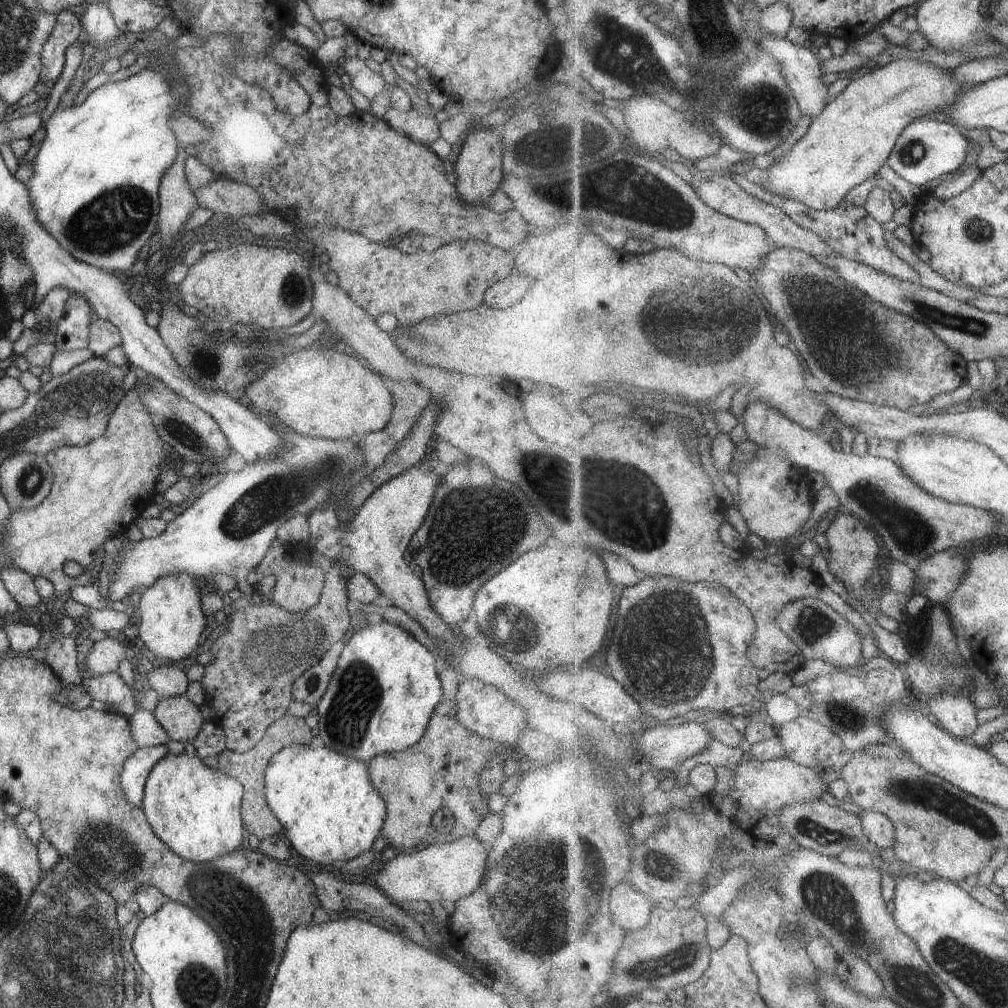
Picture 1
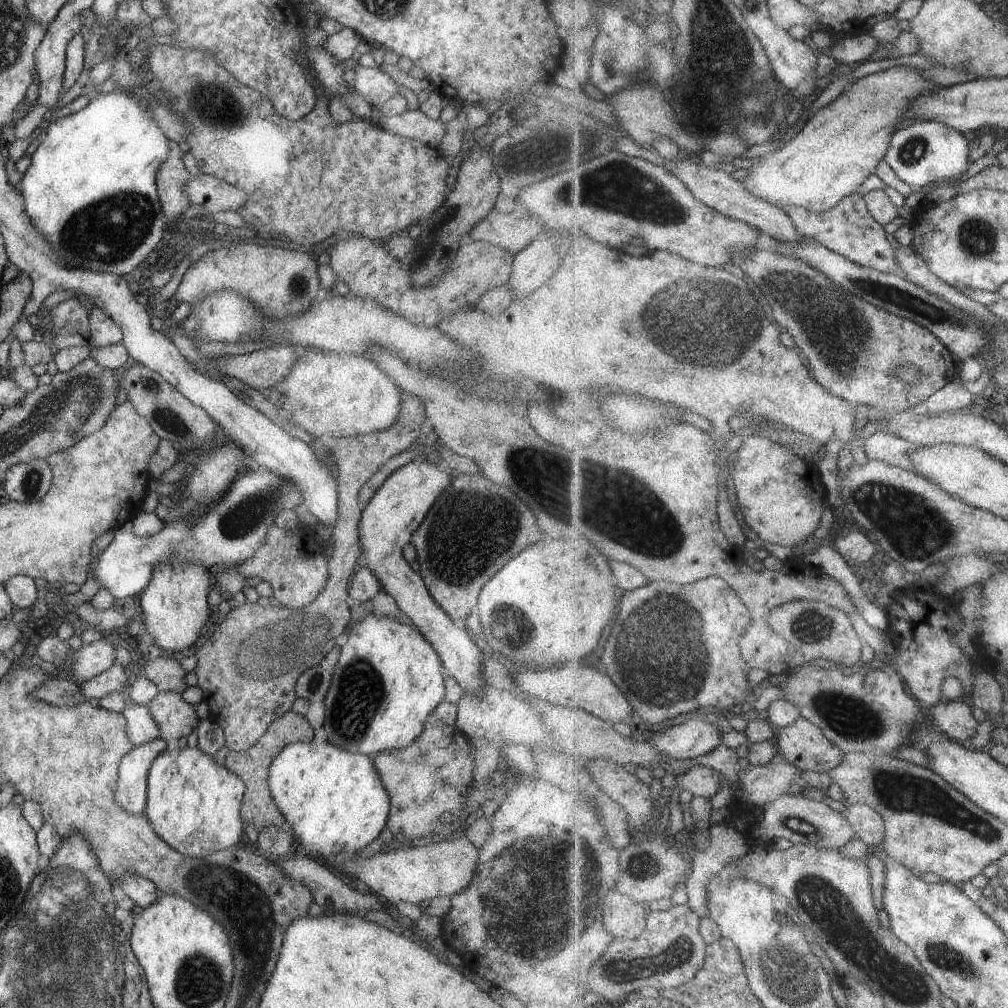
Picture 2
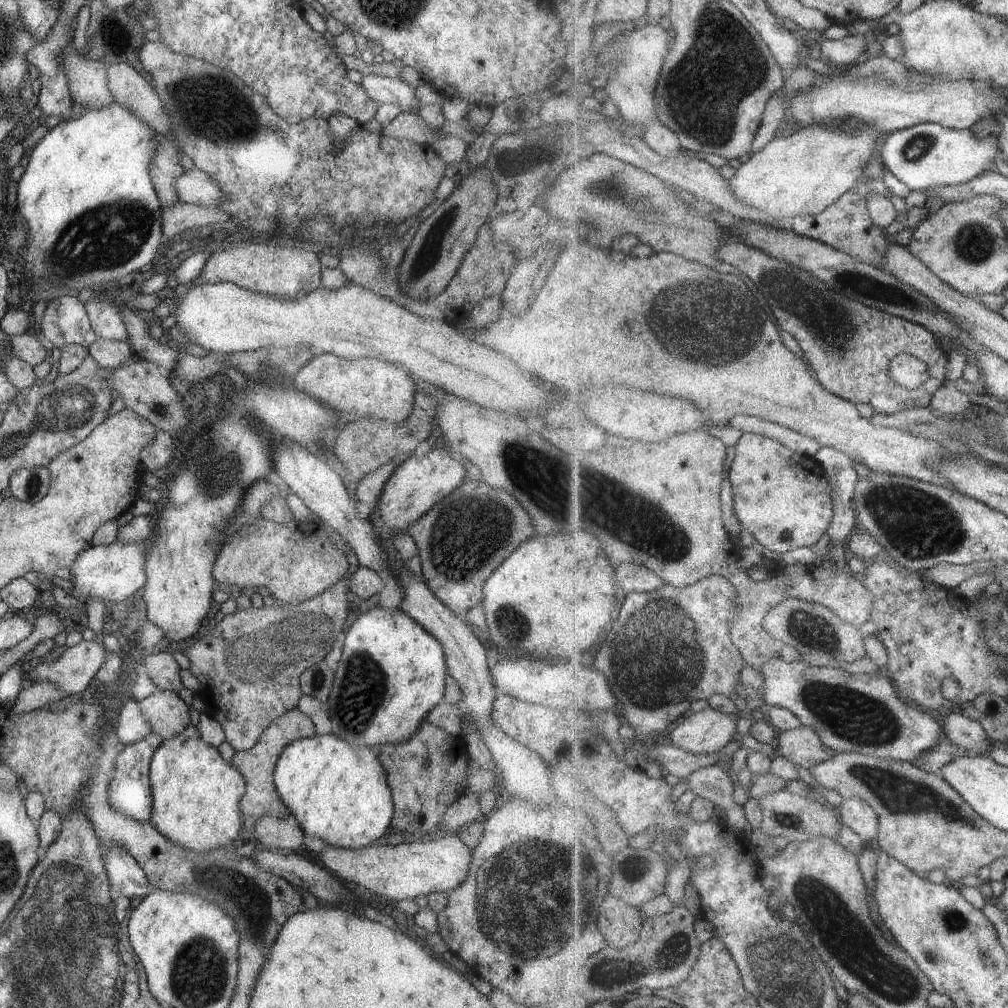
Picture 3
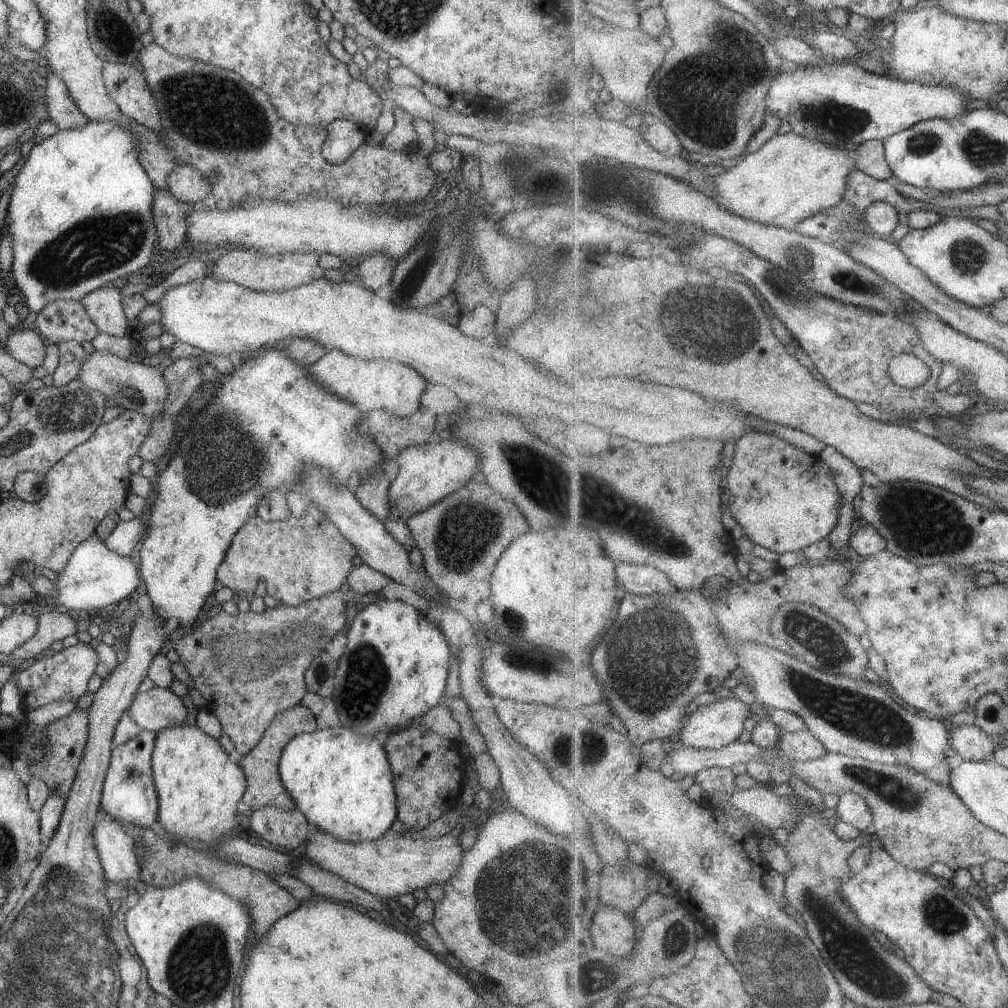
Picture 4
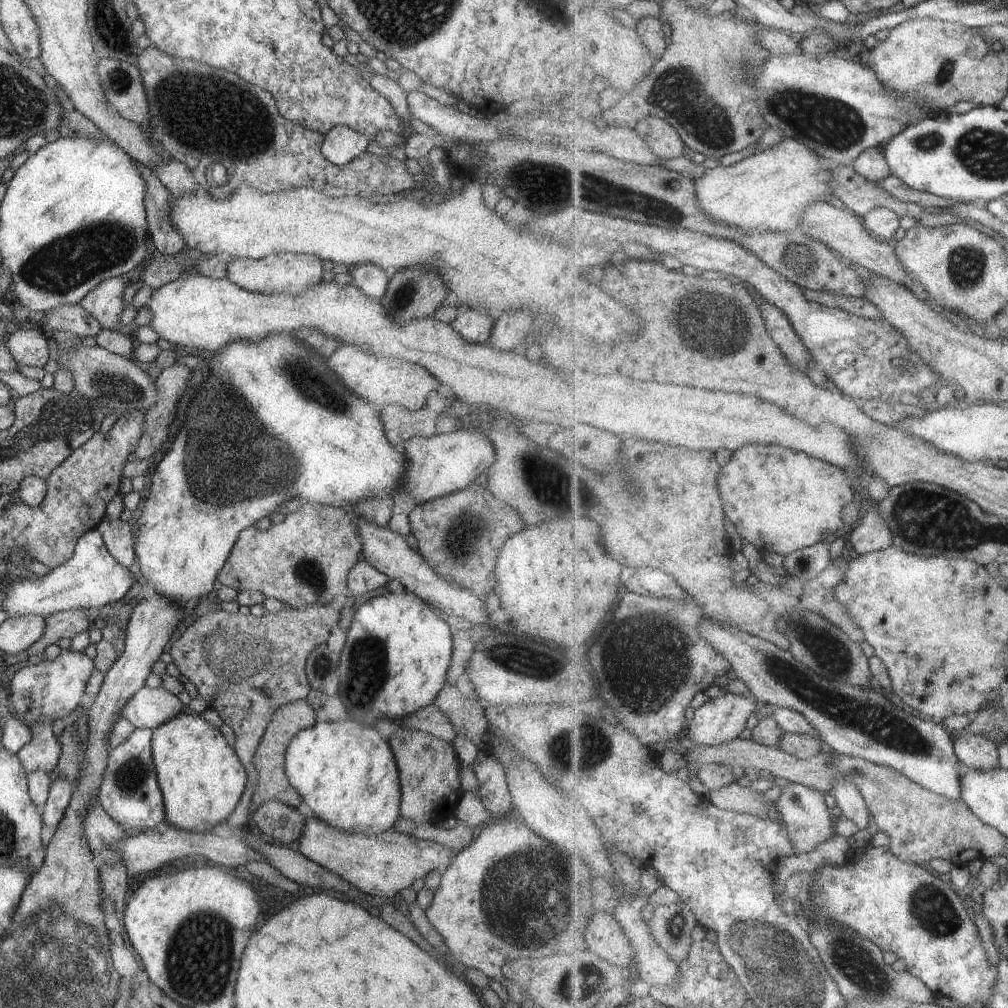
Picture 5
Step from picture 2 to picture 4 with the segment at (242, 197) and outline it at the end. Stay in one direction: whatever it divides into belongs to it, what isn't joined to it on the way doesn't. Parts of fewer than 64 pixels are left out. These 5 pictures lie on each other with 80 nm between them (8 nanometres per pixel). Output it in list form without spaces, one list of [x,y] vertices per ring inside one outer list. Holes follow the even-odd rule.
[[[176,163],[166,176],[166,188],[182,203],[193,206],[210,202],[211,181],[191,165]]]

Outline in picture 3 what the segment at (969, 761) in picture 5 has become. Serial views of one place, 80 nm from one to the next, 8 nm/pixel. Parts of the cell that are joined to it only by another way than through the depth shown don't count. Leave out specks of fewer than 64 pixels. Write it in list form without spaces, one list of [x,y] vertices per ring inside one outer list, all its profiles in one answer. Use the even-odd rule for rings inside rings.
[[[959,706],[944,712],[940,722],[944,724],[946,738],[951,743],[965,748],[969,755],[981,755],[990,748],[990,744],[994,744],[980,721],[967,716]]]

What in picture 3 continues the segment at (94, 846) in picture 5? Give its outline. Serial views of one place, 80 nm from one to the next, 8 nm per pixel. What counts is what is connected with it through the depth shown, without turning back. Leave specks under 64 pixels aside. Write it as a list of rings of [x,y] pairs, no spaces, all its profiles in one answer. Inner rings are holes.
[[[110,845],[103,851],[102,859],[109,885],[117,890],[117,894],[128,899],[133,896],[143,898],[154,889],[146,880],[137,861],[133,860],[120,845]]]

